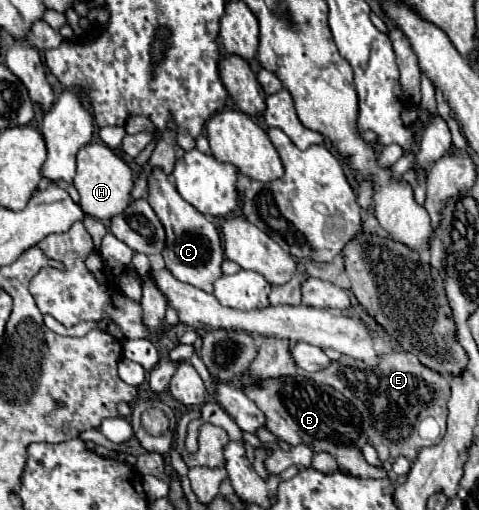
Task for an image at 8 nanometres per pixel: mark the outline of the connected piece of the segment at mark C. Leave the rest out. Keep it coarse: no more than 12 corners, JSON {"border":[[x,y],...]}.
{"border":[[161,171],[149,205],[167,231],[165,267],[207,293],[221,277],[217,227]]}

